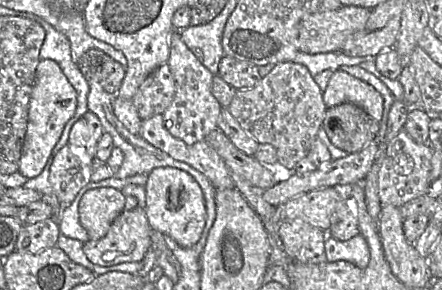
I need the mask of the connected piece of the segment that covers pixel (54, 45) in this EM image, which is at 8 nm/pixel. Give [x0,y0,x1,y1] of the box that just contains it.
[36,16,89,119]

